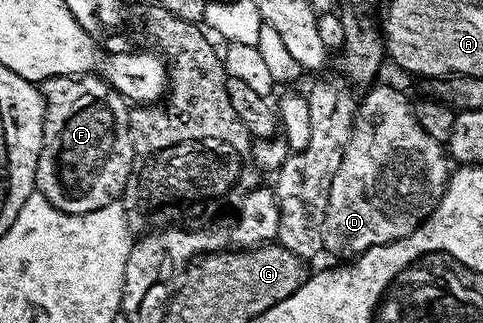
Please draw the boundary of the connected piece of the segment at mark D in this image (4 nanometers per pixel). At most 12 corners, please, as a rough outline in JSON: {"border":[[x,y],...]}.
{"border":[[378,87],[326,197],[324,243],[357,257],[438,205],[443,144]]}

